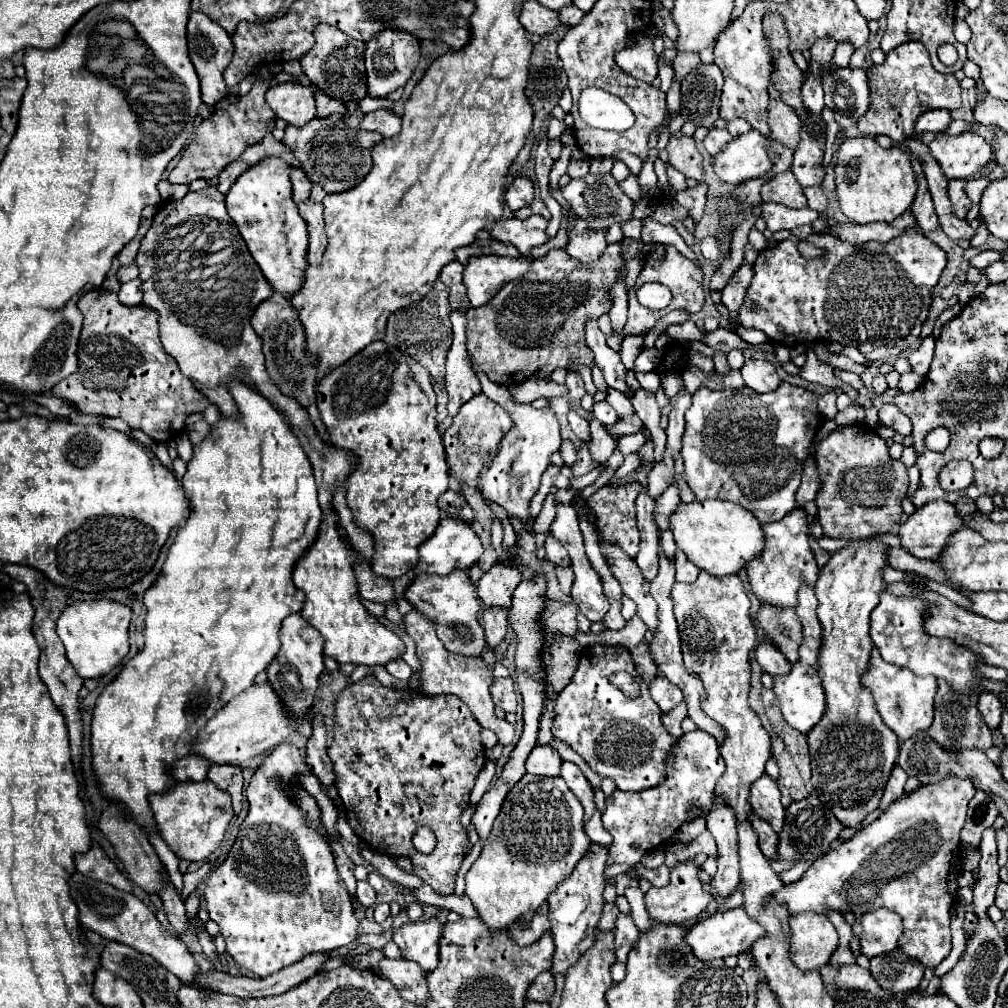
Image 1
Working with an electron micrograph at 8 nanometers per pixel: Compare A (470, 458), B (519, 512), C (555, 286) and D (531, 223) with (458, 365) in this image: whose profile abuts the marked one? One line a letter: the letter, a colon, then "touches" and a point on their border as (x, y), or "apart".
A: touches (466, 402)
B: touches (478, 380)
C: touches (465, 341)
D: apart

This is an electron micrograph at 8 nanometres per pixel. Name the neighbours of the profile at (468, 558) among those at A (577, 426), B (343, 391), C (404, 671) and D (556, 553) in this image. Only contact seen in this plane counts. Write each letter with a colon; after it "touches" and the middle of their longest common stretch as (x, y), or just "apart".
A: apart
B: touches (424, 541)
C: apart
D: apart

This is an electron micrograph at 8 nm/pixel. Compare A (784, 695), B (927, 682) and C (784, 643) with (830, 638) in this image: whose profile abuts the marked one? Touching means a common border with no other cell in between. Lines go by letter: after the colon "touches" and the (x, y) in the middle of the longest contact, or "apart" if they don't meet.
A: touches (818, 660)
B: touches (874, 700)
C: apart

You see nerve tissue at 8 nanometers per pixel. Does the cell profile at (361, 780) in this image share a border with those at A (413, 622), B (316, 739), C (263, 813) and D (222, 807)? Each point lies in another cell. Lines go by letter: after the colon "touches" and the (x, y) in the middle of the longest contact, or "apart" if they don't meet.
A: touches (458, 699)
B: touches (331, 765)
C: apart
D: apart

